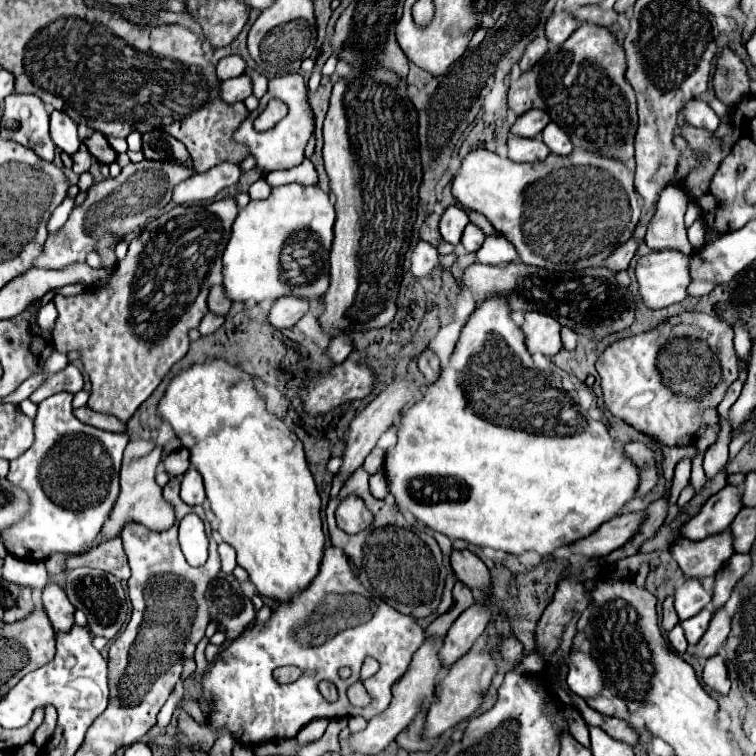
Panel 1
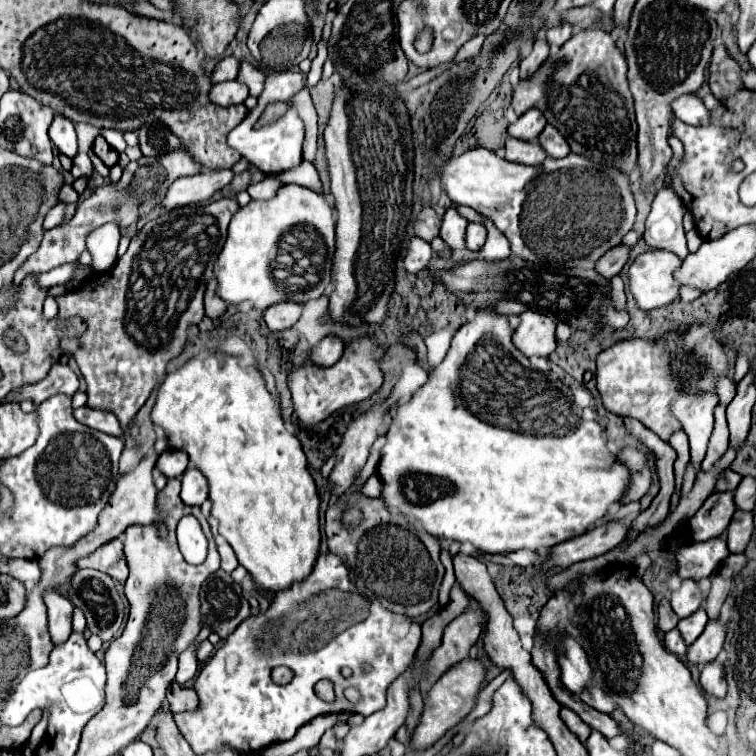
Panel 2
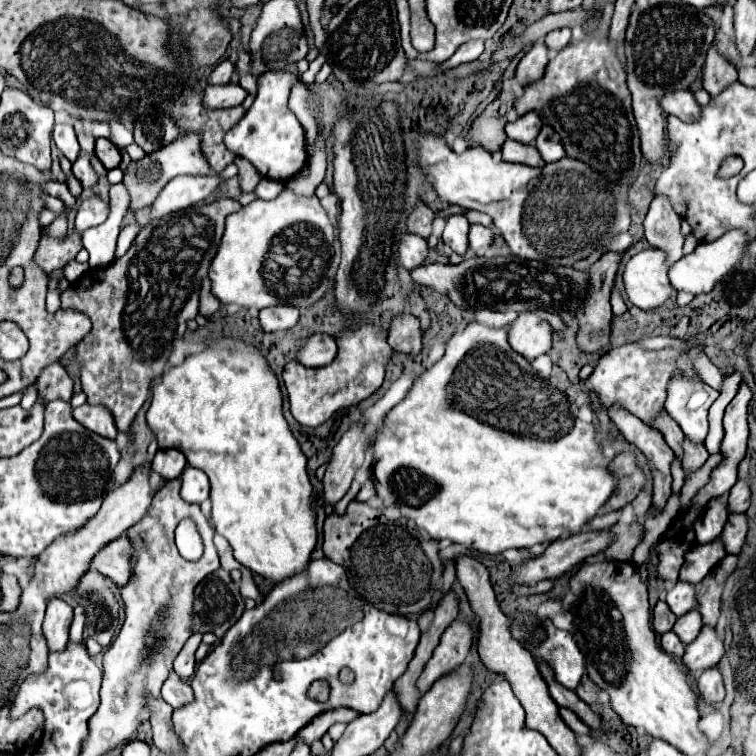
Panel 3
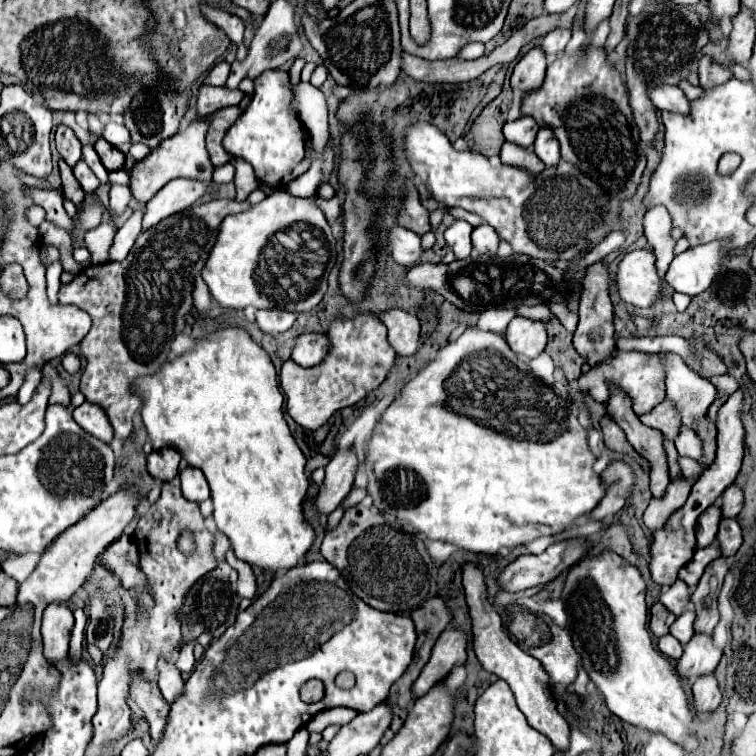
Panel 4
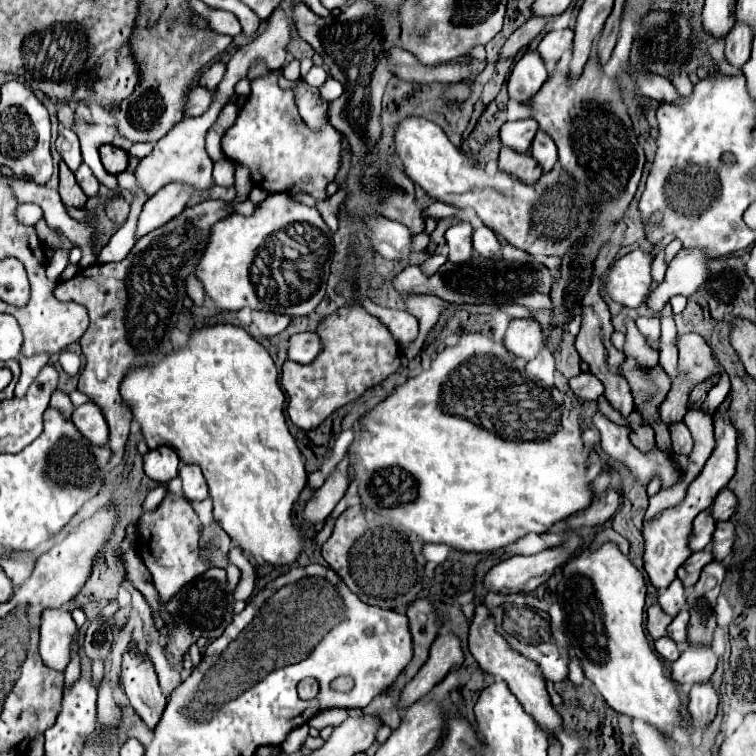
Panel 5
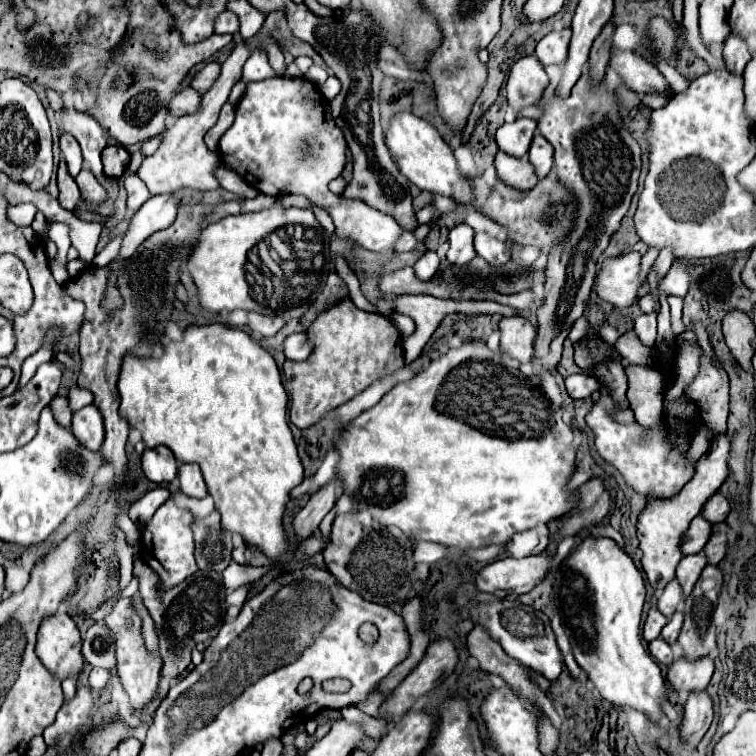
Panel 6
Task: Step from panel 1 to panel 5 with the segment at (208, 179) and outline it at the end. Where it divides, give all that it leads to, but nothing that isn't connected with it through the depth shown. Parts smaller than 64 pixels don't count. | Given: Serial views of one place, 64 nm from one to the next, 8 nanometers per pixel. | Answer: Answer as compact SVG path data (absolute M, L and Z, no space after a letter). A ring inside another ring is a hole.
M170 184L168 188L162 188L158 194L154 194L142 208L136 238L142 238L148 232L168 224L174 216L178 216L186 208L186 202L190 200L192 194L194 190L188 188L186 184Z

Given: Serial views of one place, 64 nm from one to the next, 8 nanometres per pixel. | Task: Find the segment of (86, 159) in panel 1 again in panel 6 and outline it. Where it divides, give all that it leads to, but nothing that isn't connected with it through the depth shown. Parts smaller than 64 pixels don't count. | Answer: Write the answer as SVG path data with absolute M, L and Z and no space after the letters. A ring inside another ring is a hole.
M84 168L78 176L76 176L76 184L80 188L80 194L82 194L82 200L90 202L90 204L102 204L108 200L108 194L106 190L98 184L98 180L94 178L94 174Z

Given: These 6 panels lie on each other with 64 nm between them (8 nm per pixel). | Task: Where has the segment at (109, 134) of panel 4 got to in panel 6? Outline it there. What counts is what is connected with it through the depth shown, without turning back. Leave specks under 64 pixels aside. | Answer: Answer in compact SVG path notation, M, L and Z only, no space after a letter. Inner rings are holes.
M64 106L58 116L58 126L60 132L68 132L78 140L84 162L91 172L95 176L104 175L101 154L108 146L108 136L100 128L100 124L96 124L96 120L90 118L90 114Z

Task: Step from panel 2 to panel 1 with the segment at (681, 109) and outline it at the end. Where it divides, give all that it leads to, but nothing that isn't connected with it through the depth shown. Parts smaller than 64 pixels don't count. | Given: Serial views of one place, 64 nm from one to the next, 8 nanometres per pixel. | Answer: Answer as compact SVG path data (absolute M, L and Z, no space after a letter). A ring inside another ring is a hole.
M694 98L694 100L688 100L684 106L682 106L682 116L684 120L690 124L690 126L696 126L696 128L706 128L706 130L716 130L718 124L720 124L720 118L714 114L714 110Z

